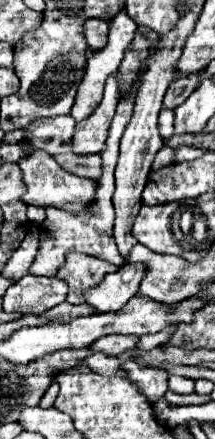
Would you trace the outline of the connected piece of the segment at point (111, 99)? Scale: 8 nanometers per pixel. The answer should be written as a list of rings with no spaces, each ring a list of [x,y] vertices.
[[[111,74],[105,82],[103,100],[97,104],[91,116],[77,122],[75,126],[75,136],[73,136],[75,152],[99,154],[103,150],[111,116],[115,116],[115,104],[119,104],[119,80],[117,74]]]

